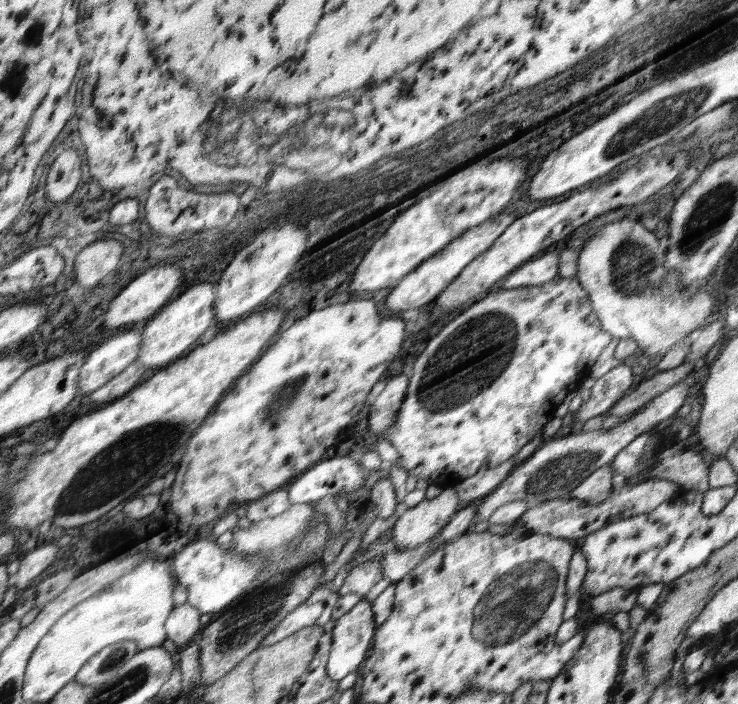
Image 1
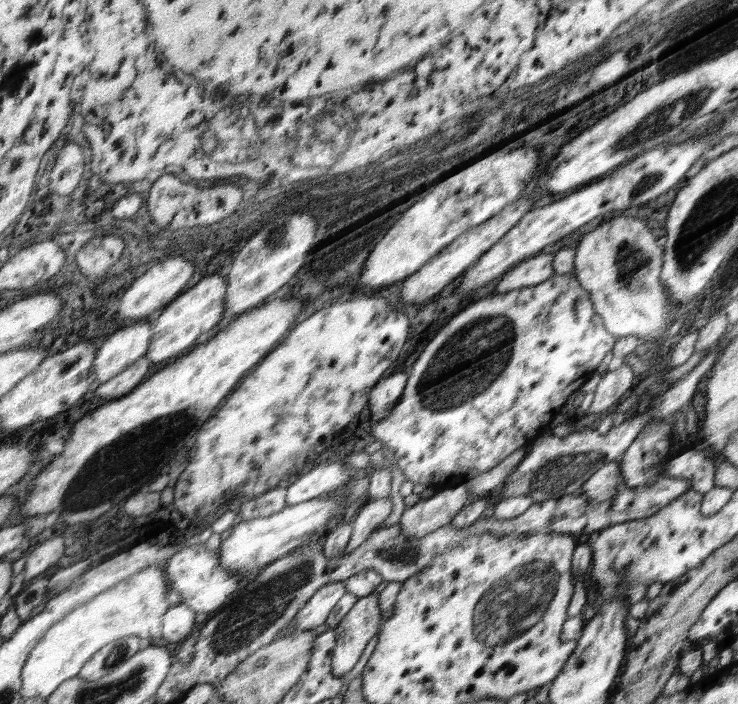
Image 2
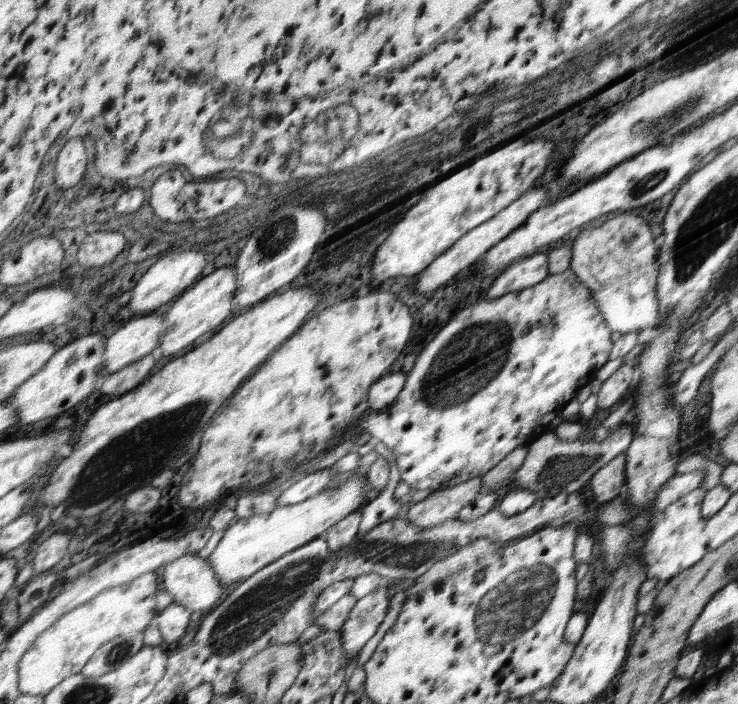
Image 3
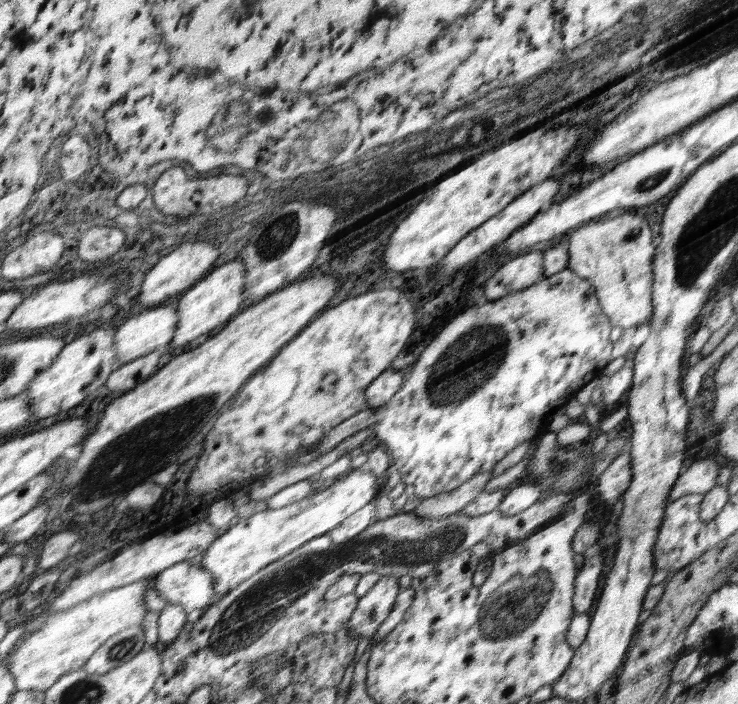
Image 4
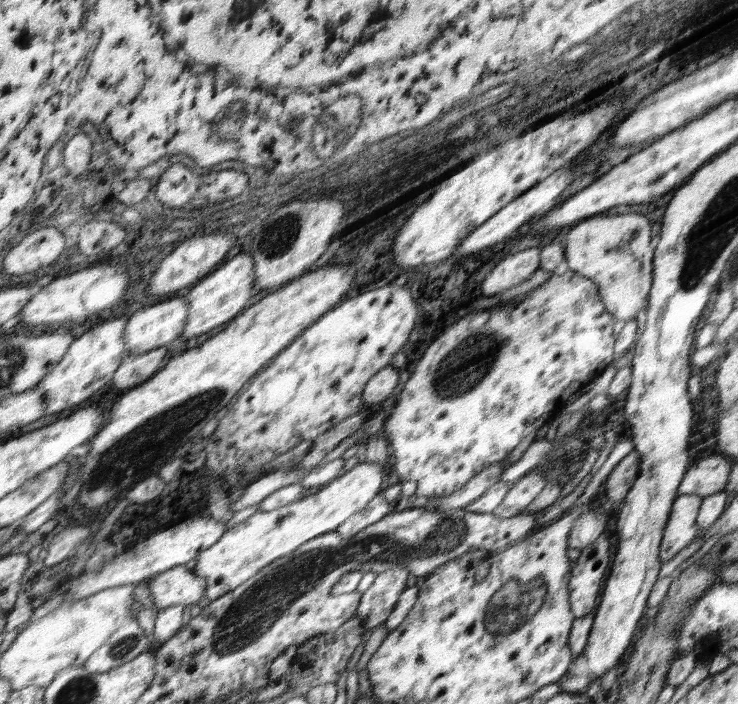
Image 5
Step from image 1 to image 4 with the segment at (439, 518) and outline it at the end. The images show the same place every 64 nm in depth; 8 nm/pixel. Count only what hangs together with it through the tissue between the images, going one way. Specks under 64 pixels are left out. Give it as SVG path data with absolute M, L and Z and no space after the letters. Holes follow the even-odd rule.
M492 471L477 474L451 492L444 492L422 500L412 512L419 518L429 520L458 514L485 490L486 483L491 478Z

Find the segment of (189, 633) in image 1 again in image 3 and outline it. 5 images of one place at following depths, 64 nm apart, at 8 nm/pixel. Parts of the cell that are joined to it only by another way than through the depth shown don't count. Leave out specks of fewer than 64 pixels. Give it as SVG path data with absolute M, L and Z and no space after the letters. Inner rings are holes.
M173 602L158 615L157 626L162 635L163 646L183 638L191 613L184 605Z

